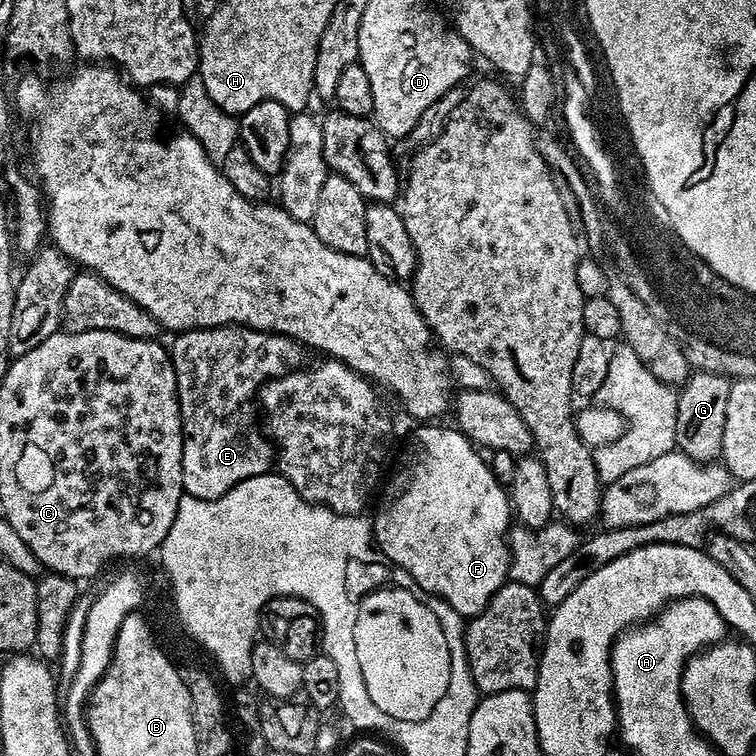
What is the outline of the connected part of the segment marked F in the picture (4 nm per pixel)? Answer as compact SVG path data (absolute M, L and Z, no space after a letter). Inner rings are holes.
M440 422L416 426L404 452L405 464L389 484L387 481L383 485L384 505L372 520L374 543L384 558L406 570L422 590L441 596L461 618L479 614L509 579L508 534L514 520L513 508L505 485L496 481L491 466L479 454L477 445L455 426L443 428Z

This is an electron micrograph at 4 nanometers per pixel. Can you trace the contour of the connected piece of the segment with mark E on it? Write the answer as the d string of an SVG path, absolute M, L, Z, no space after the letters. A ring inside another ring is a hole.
M238 324L222 328L195 328L181 332L170 344L170 355L176 375L176 393L180 403L180 421L184 431L182 478L184 491L194 498L222 498L238 482L260 476L274 464L274 445L258 423L258 393L267 380L277 380L305 367L305 345L277 332L263 332Z

